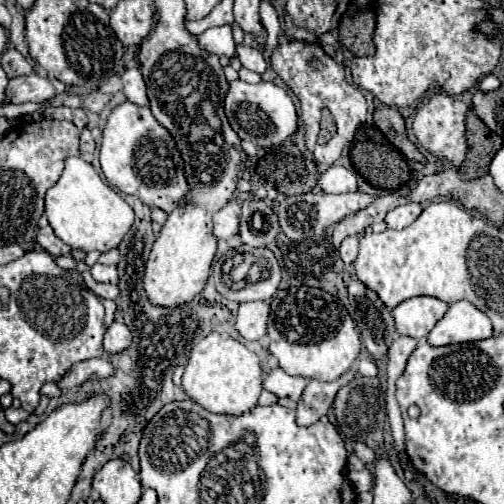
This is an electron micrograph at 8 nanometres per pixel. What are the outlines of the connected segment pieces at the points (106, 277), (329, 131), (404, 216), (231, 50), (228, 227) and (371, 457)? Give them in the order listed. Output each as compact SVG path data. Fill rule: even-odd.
M95 263L91 267L91 275L95 281L99 283L117 283L117 267L113 265L101 265L101 263Z
M327 108L324 109L324 111L322 111L322 113L324 114L324 118L322 117L321 119L321 123L320 123L320 134L322 134L322 140L324 140L324 143L329 140L332 136L335 135L336 133L336 125L335 122L333 120L333 118L331 118L331 114L328 110L326 110Z
M405 203L405 205L399 205L393 211L389 211L385 217L385 223L391 229L405 229L407 225L411 225L421 215L421 211L423 211L423 205Z
M219 25L219 27L207 29L197 39L199 39L199 45L205 51L209 51L209 53L227 55L227 57L233 57L235 55L235 43L233 43L231 25Z
M233 199L229 201L219 213L215 213L213 223L215 223L215 237L217 239L231 239L239 233L239 219L241 219L241 207L239 203Z
M355 443L355 455L365 463L365 465L371 465L371 463L375 463L375 453L367 447L367 445L363 445L363 443Z

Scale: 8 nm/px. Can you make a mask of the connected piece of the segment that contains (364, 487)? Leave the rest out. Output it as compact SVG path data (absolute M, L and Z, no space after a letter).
M363 469L363 471L349 471L347 473L347 479L349 479L349 485L355 489L355 491L371 491L371 471L369 469Z

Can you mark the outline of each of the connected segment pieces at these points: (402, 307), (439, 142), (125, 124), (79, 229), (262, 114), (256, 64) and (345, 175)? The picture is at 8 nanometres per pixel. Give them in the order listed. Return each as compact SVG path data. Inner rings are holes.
M411 297L393 309L395 325L401 335L425 339L435 323L447 313L447 303L435 297Z
M433 95L425 105L419 107L415 113L413 121L413 133L419 139L419 143L431 151L433 155L449 159L455 167L459 167L465 159L467 153L467 143L465 143L465 113L467 105L451 95Z
M125 101L111 111L103 129L99 159L101 169L113 187L139 197L149 207L161 207L165 213L171 213L187 193L183 161L175 149L175 141L167 129L155 121L149 107Z
M67 157L61 179L47 191L45 215L55 235L63 243L85 253L107 253L109 249L115 249L135 221L135 213L125 199L99 177L91 163L83 161L81 157Z
M241 79L231 83L231 89L225 97L225 113L231 121L231 127L243 141L253 141L263 149L279 147L297 133L297 107L293 99L275 83L261 81L257 85L249 85Z
M239 45L239 47L237 47L237 55L239 55L239 61L241 61L241 65L243 65L245 69L255 71L255 73L259 73L259 75L265 73L267 63L265 63L265 59L263 59L263 55L261 55L259 49L247 47L247 45Z
M333 165L325 173L321 173L319 187L325 193L353 193L357 191L357 173L341 165Z

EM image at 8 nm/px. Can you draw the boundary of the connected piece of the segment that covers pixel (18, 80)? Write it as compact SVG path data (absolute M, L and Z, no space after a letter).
M27 75L27 77L15 77L9 81L5 89L5 97L11 103L43 103L51 97L55 97L59 89L41 75Z

